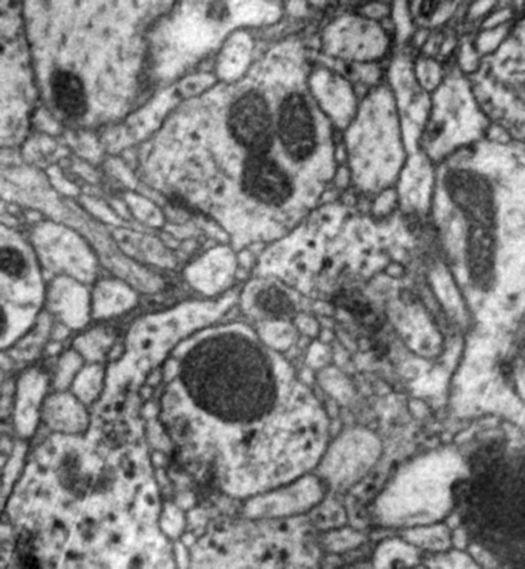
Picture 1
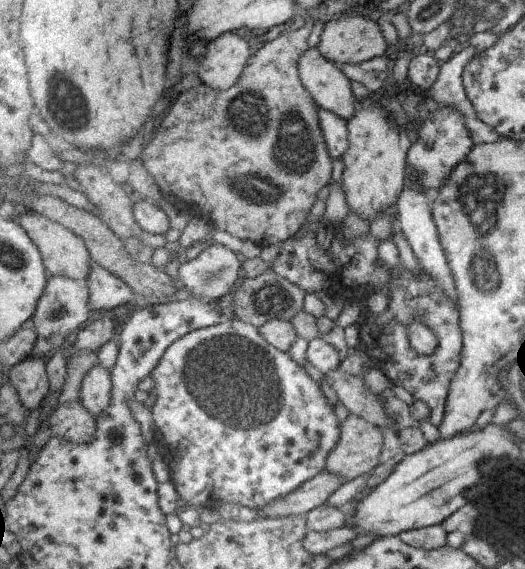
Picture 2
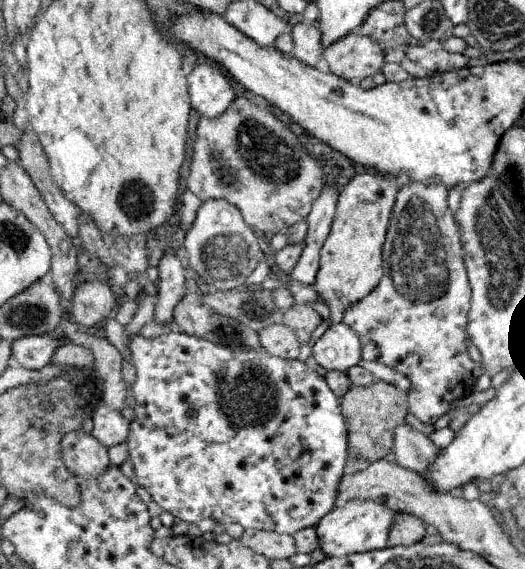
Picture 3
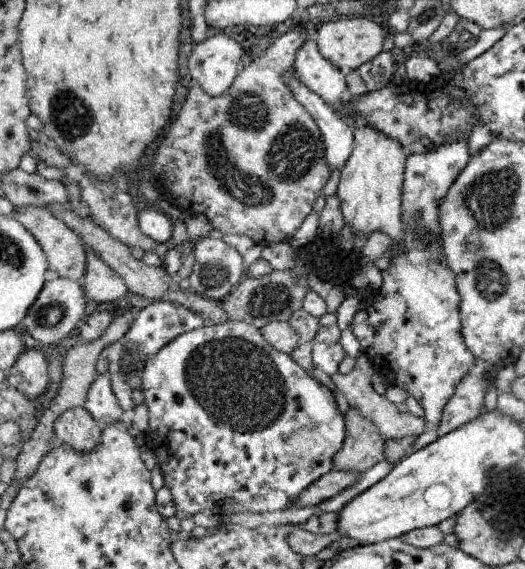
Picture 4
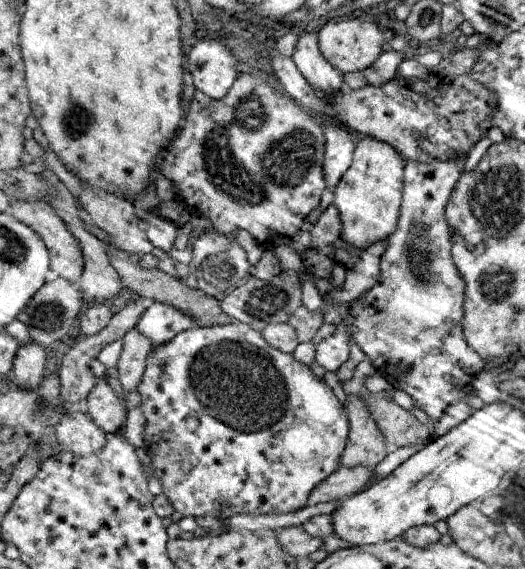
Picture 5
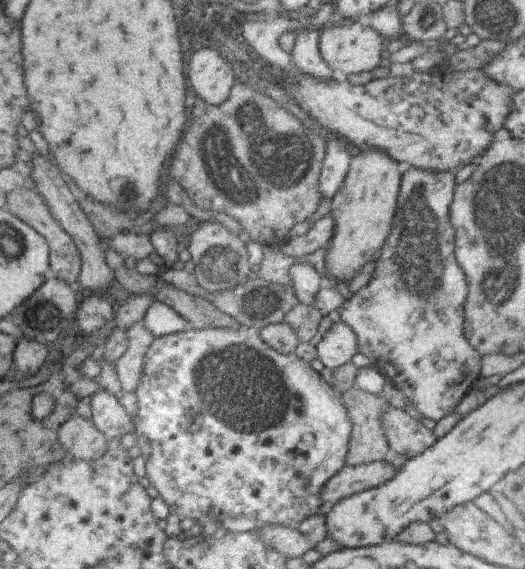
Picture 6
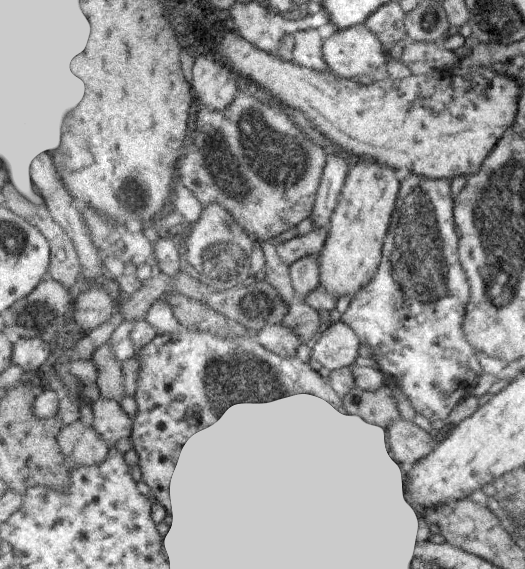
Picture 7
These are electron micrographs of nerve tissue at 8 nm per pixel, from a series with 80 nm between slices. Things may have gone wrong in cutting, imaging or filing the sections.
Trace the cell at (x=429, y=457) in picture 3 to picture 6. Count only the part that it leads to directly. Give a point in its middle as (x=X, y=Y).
(x=406, y=437)

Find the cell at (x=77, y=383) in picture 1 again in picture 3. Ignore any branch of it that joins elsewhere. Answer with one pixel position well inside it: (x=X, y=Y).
(x=110, y=428)

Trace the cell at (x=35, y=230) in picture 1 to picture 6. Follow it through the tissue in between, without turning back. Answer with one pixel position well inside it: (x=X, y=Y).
(x=27, y=204)

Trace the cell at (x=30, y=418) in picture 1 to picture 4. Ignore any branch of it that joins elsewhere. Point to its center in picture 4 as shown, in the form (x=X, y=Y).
(x=30, y=374)

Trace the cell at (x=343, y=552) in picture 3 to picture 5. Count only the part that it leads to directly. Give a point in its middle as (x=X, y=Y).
(x=450, y=472)

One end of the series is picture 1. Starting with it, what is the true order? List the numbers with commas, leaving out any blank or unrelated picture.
1, 2, 4, 5, 6, 7, 3

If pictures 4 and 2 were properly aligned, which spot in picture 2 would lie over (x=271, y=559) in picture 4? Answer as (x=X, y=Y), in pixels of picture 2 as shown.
(x=271, y=559)

